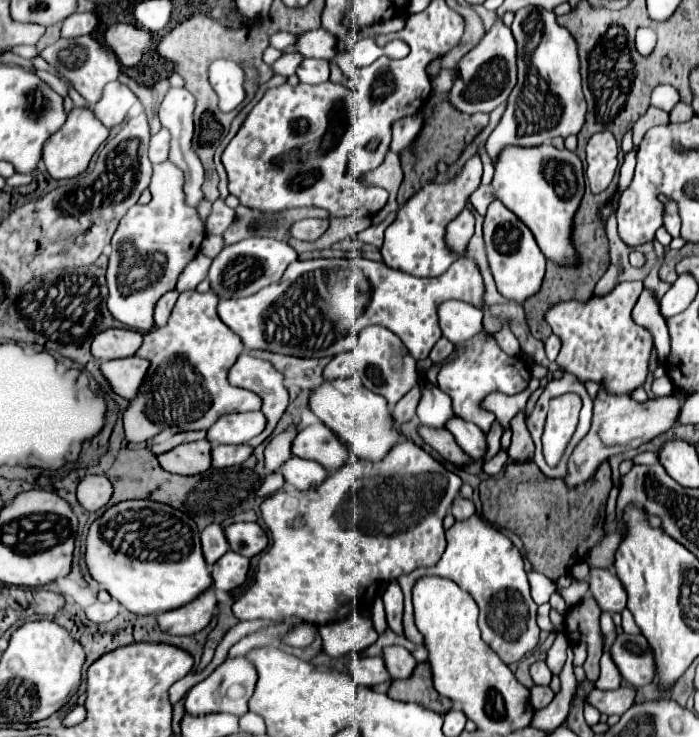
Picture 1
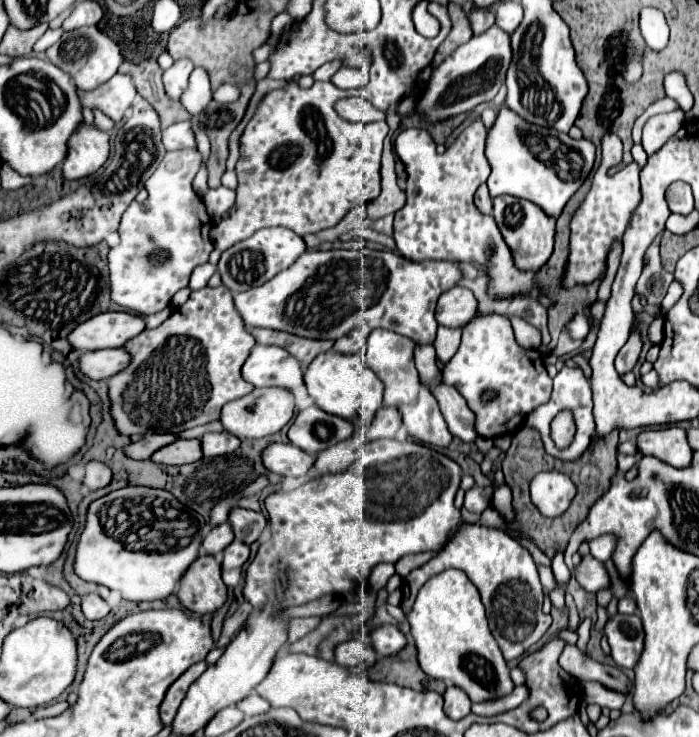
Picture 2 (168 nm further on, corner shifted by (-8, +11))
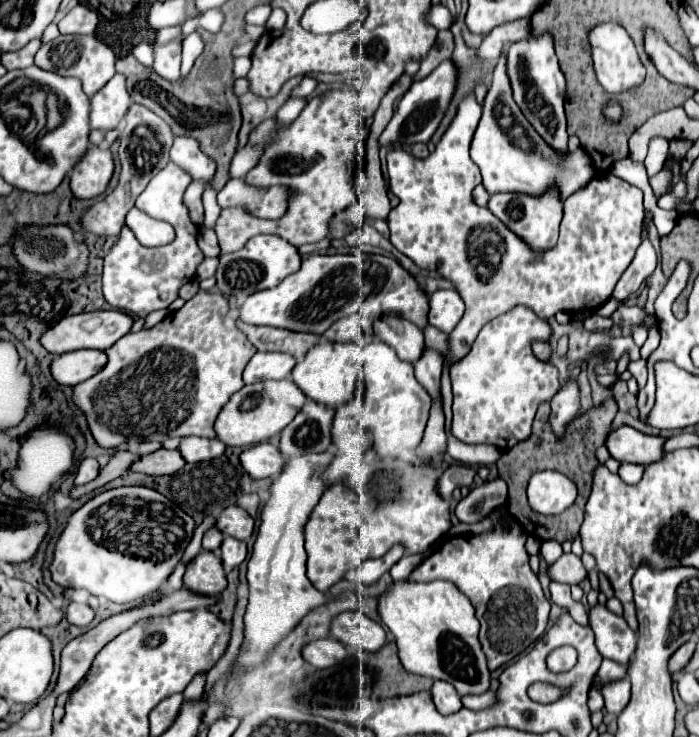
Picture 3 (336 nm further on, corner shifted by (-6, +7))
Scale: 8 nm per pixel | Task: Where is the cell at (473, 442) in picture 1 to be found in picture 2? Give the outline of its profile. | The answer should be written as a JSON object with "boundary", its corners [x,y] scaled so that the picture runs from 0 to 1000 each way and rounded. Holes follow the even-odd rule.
{"boundary":[[[629,521],[627,526],[618,529],[629,559],[635,562],[635,570],[649,592],[655,592],[661,600],[681,600],[684,586],[681,586],[681,564],[670,554],[667,543],[644,524]]]}

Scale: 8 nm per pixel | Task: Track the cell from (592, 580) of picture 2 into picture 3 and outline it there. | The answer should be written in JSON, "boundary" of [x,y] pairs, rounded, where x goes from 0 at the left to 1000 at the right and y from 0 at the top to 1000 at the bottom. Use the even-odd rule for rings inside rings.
{"boundary":[[[807,749],[793,765],[787,765],[781,771],[784,784],[793,790],[807,790],[807,792],[830,792],[841,779],[830,763],[827,754],[821,754],[818,749]]]}

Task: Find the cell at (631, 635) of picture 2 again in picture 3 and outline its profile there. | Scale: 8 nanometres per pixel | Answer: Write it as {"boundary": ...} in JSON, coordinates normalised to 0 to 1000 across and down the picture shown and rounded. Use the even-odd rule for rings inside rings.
{"boundary":[[[853,820],[841,830],[844,852],[853,860],[853,879],[864,893],[896,901],[910,882],[910,860],[890,836],[876,833],[867,822]]]}

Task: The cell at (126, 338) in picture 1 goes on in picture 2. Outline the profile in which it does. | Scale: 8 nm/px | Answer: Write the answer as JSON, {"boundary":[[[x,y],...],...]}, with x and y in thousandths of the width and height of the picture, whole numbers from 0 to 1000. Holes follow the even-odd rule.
{"boundary":[[[149,423],[112,440],[112,445],[100,453],[100,467],[114,478],[175,472],[206,445],[209,437],[203,429],[183,423]]]}

